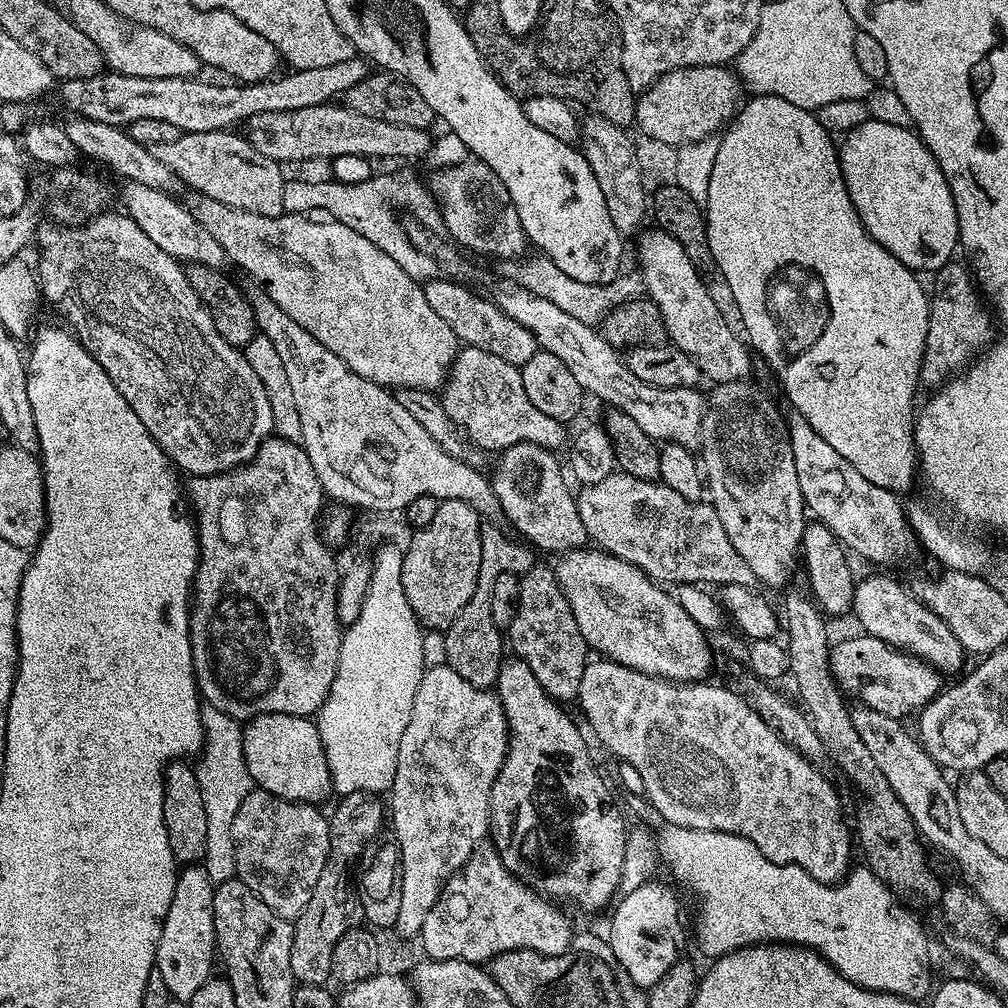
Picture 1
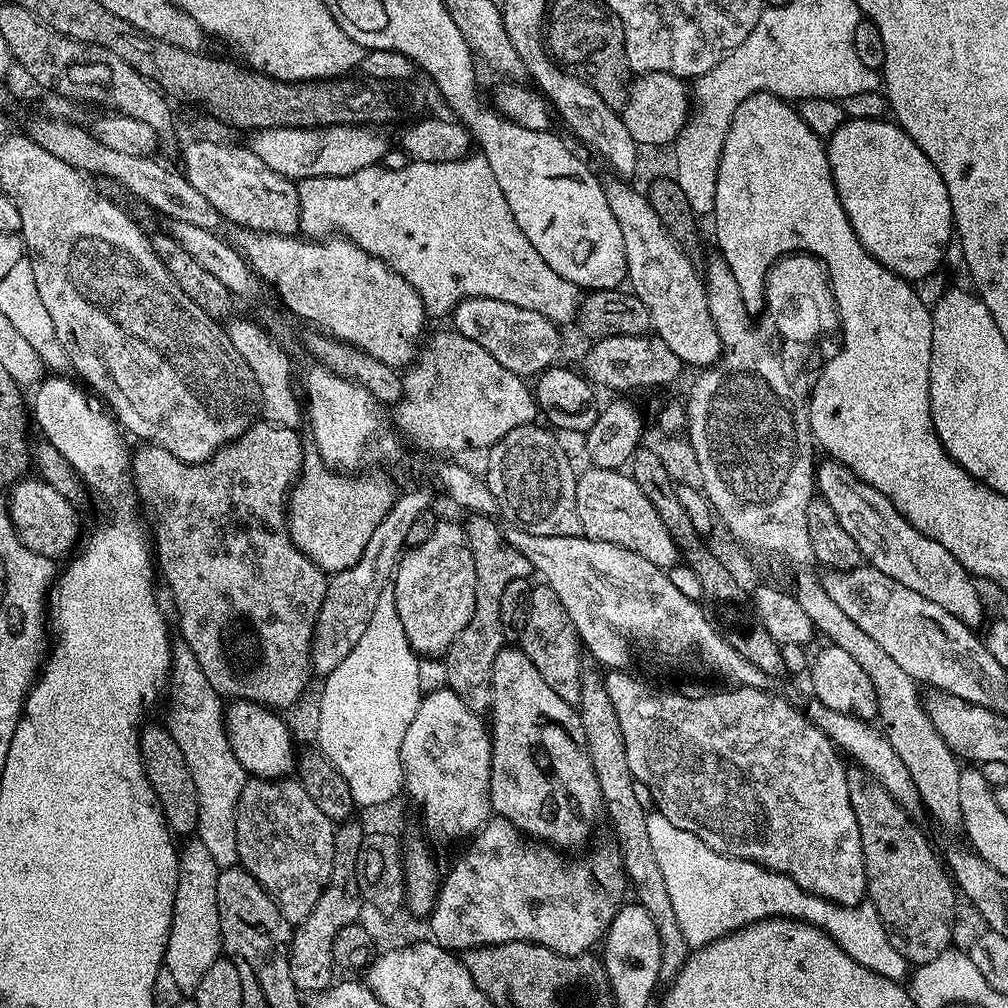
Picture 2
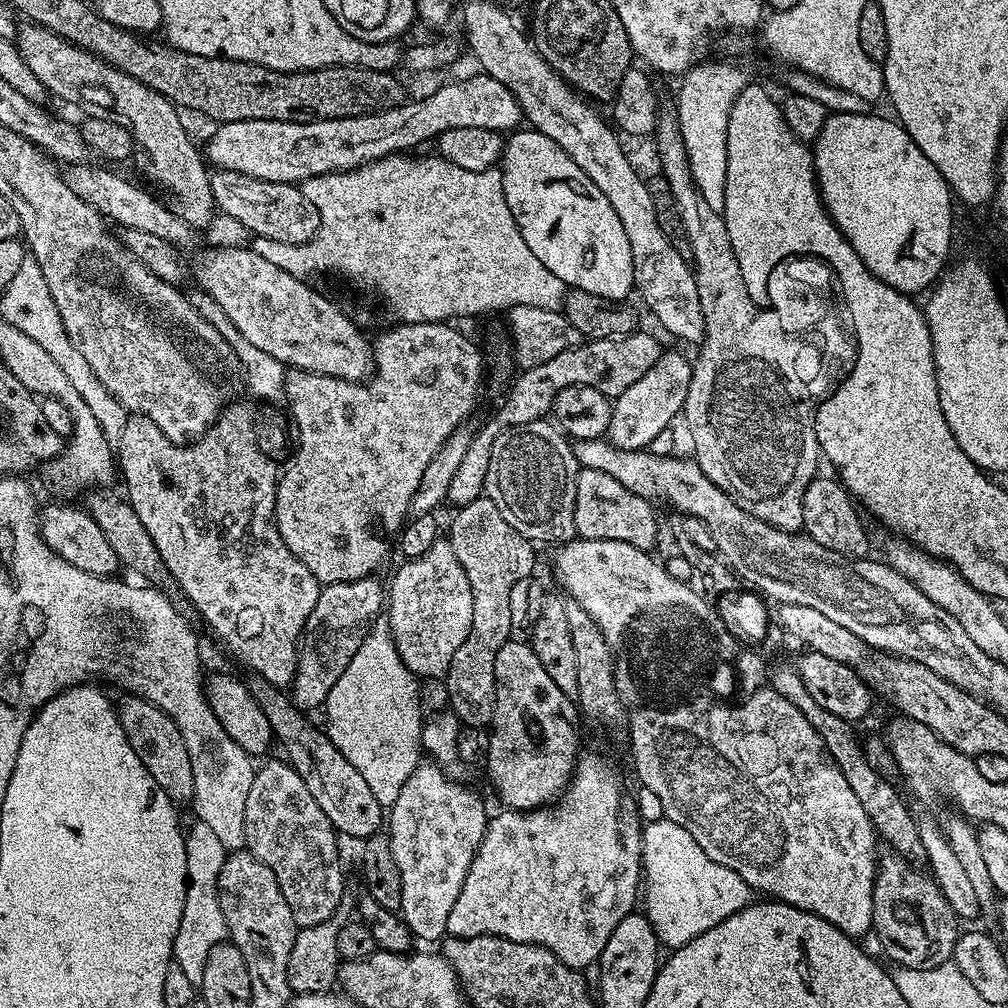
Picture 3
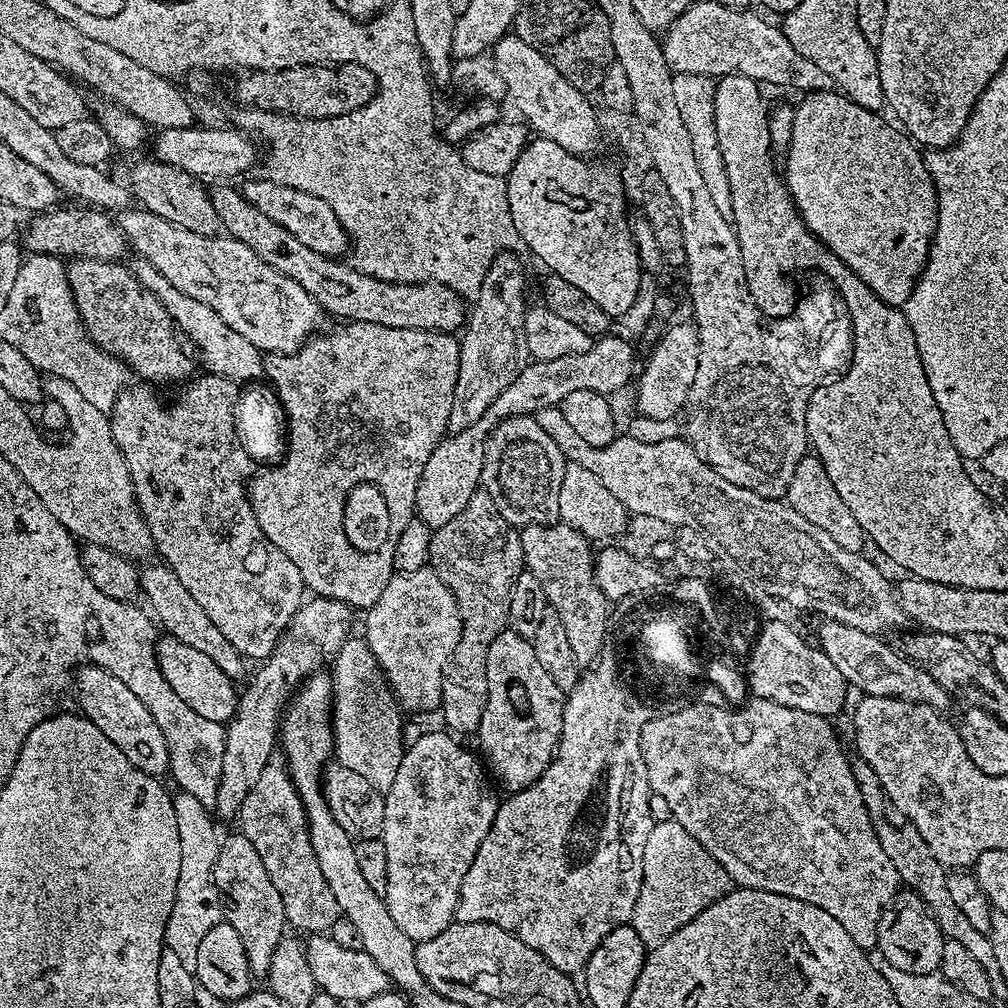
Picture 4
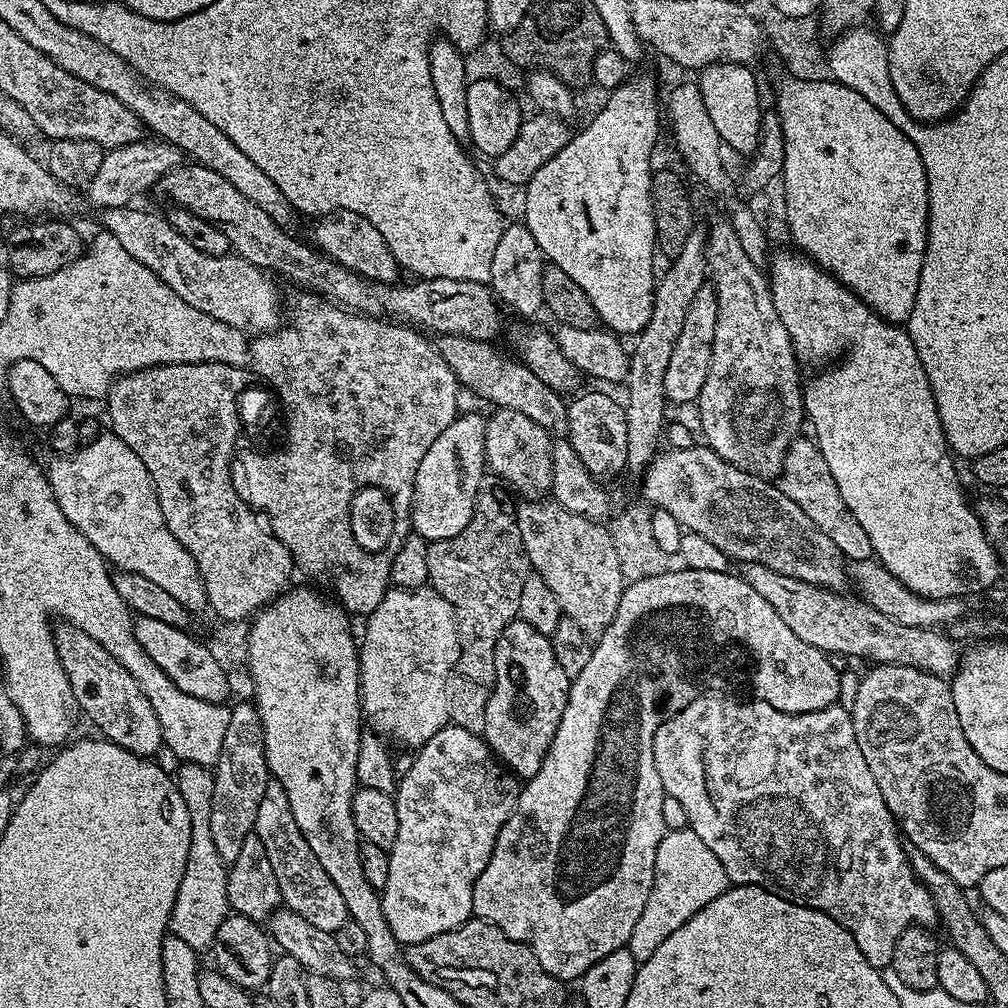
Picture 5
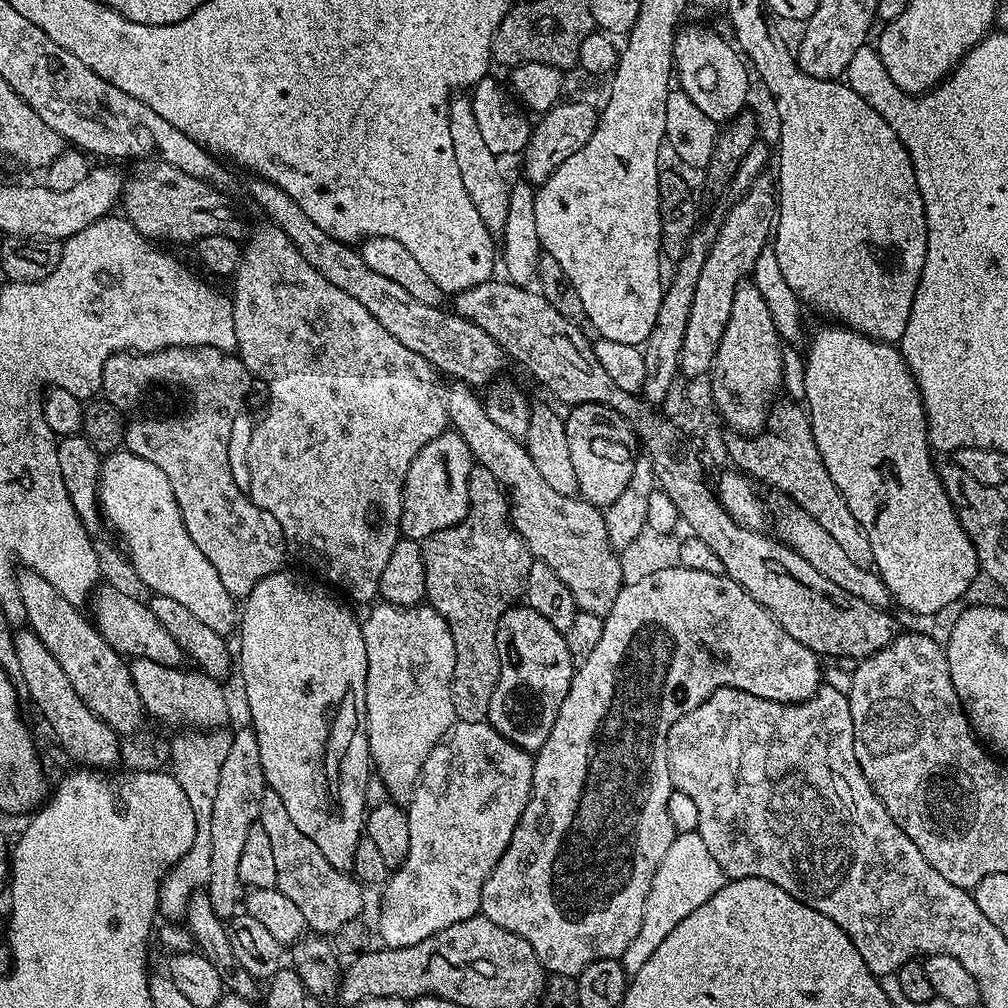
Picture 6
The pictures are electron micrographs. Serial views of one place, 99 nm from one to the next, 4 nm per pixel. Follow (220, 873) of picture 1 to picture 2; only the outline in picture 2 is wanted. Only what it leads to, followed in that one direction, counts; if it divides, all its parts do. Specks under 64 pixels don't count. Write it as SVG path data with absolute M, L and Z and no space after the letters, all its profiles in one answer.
M184 642L177 643L172 649L170 680L172 709L168 712L166 727L174 742L178 742L178 750L182 750L186 766L190 766L190 774L194 774L194 786L198 786L198 839L206 846L206 850L210 850L214 862L221 870L235 868L240 858L236 837L238 798L250 777L242 762L234 758L234 750L230 746L228 728L224 725L225 701L214 690L214 686L210 686L206 674L202 674L198 658Z

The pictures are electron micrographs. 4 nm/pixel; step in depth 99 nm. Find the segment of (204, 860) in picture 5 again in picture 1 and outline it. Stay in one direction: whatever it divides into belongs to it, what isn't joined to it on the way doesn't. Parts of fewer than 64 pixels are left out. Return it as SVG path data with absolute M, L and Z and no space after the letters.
M184 866L179 869L174 886L174 894L170 898L170 910L166 910L166 918L162 926L162 938L156 951L155 971L162 974L162 982L166 982L169 997L174 1000L191 1000L192 996L213 975L212 956L217 955L216 931L214 930L214 894L216 889L206 874L203 866Z

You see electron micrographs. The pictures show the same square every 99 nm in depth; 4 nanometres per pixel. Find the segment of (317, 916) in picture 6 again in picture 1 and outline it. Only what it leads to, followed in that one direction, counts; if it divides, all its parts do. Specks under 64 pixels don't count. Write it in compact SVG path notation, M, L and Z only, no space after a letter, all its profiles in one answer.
M256 788L246 794L246 802L238 806L238 814L232 823L234 834L234 850L236 851L236 876L274 914L283 920L292 922L306 910L306 902L310 902L310 894L314 894L314 886L318 886L318 877L322 874L322 866L326 866L330 854L329 817L320 813L321 809L313 804L297 804L294 800L283 800L266 790Z

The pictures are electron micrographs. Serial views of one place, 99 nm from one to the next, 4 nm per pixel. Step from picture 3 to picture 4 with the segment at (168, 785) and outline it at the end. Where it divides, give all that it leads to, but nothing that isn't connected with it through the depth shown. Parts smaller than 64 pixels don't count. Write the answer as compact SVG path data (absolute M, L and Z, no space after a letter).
M85 663L75 673L74 688L77 693L80 691L83 715L95 720L109 738L116 741L135 768L157 778L163 777L163 772L165 775L171 769L172 751L168 748L164 728L152 709L142 702L142 698L138 698L138 694L134 694L134 690L130 690L130 686L126 686L126 682L122 682L122 678L96 664Z

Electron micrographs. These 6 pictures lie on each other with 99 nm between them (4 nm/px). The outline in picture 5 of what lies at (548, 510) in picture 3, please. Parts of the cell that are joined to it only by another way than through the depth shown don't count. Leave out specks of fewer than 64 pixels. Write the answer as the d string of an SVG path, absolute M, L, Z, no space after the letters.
M496 408L493 411L493 416L490 415L486 420L486 434L484 435L484 459L486 461L487 467L490 469L491 475L500 477L501 481L505 485L513 484L520 492L528 492L529 497L540 498L545 494L551 493L552 490L552 441L550 434L542 426L538 426L538 422L534 422L531 418L526 418L526 414L522 414L518 410L510 410L509 408Z

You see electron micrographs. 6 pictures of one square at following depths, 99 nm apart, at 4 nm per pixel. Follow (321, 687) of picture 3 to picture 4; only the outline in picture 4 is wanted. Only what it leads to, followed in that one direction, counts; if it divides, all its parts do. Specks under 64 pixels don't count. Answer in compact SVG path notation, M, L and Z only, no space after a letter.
M316 596L300 605L298 614L287 632L281 636L272 655L257 667L260 669L248 689L239 693L240 706L226 725L228 741L224 755L224 774L216 795L217 809L236 813L243 809L244 800L258 782L262 770L266 770L273 759L272 751L275 748L277 751L278 737L282 732L282 713L294 689L309 676L319 673L323 664L331 665L335 661L342 646L349 643L348 631L352 628L352 616L354 609L346 602L325 596Z

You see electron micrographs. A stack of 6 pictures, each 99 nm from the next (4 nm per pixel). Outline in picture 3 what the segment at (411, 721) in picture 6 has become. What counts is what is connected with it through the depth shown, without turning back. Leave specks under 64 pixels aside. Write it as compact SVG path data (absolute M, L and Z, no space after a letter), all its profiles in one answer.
M437 538L434 546L426 550L426 554L405 559L403 563L392 580L392 588L390 584L386 592L386 623L392 632L394 646L413 676L443 677L452 665L458 646L466 642L474 622L474 598L470 590L470 578L466 578L466 570L462 570L462 562L458 562L452 541L448 538Z

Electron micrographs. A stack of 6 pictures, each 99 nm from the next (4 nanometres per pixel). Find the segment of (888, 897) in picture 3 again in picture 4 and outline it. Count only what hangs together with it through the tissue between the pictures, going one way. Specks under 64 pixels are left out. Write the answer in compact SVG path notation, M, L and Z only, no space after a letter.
M915 894L908 897L909 900L902 901L903 899L901 899L891 910L885 911L878 928L876 948L879 955L884 956L895 969L914 975L937 974L940 972L942 950L946 943L944 935L934 918L934 914L919 897Z

